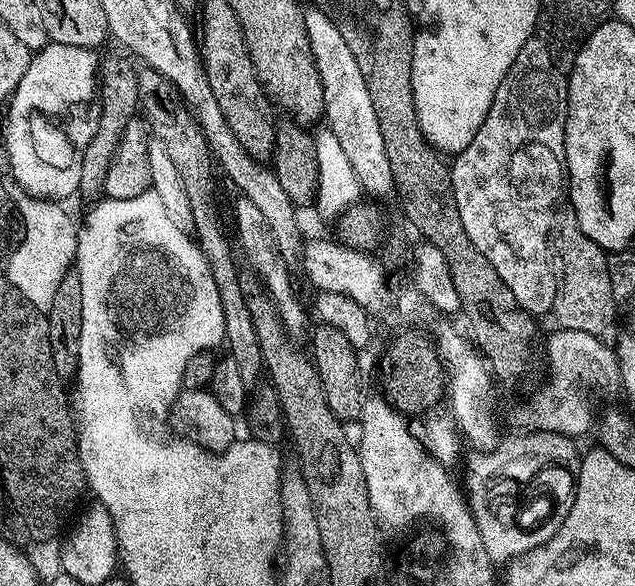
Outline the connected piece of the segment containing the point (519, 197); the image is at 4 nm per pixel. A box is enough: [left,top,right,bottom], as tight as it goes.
[450,38,567,314]

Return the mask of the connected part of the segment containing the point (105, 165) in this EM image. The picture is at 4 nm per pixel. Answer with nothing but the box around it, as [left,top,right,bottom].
[79,60,140,202]

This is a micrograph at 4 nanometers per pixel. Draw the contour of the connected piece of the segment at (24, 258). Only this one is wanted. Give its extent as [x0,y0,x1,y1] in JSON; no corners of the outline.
[12,194,78,311]

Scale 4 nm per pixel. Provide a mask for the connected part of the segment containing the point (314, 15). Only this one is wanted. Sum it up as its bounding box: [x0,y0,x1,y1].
[304,10,395,200]

